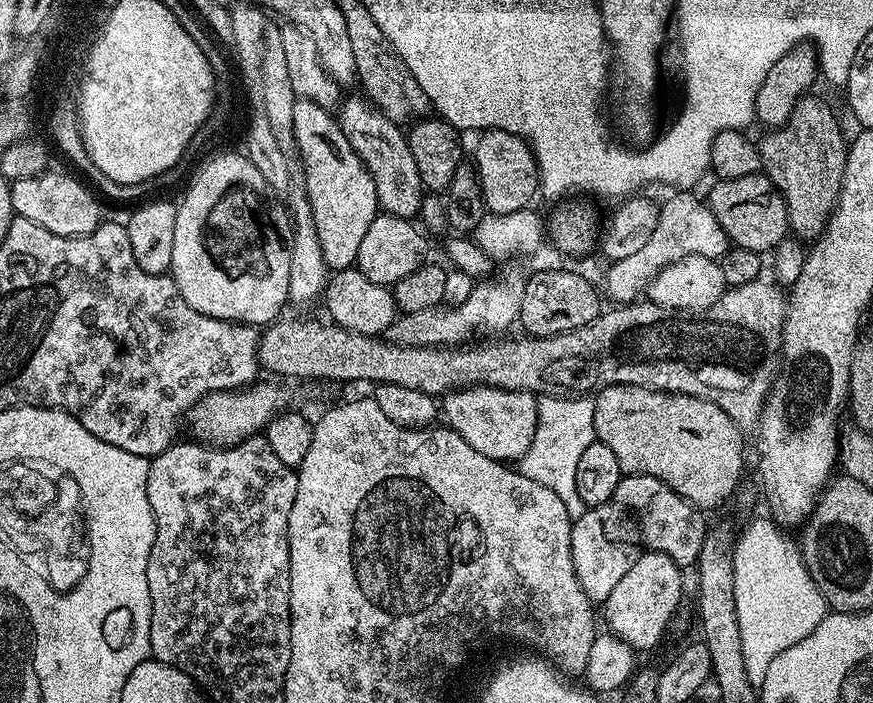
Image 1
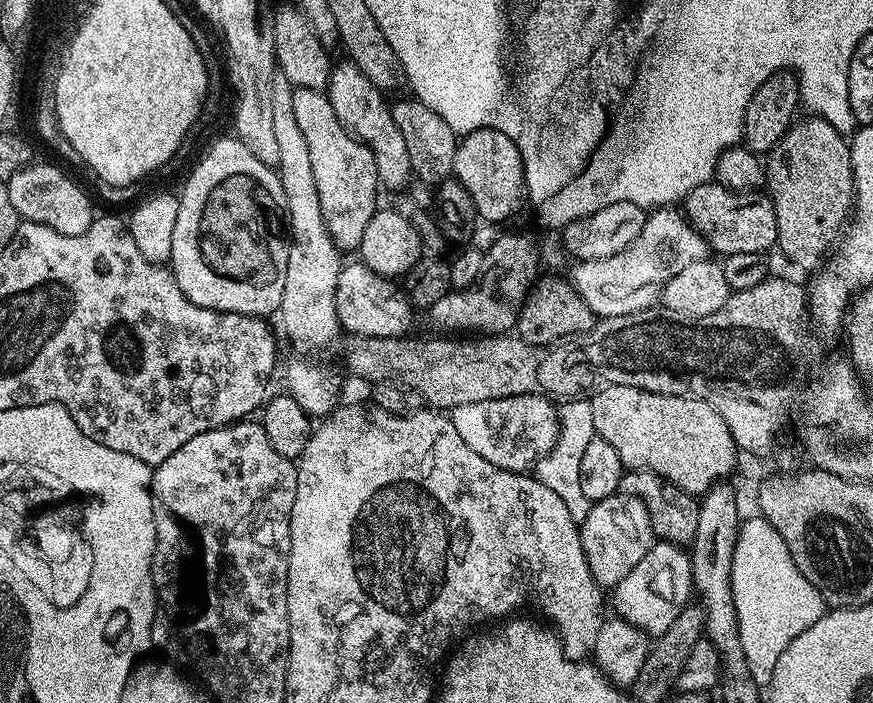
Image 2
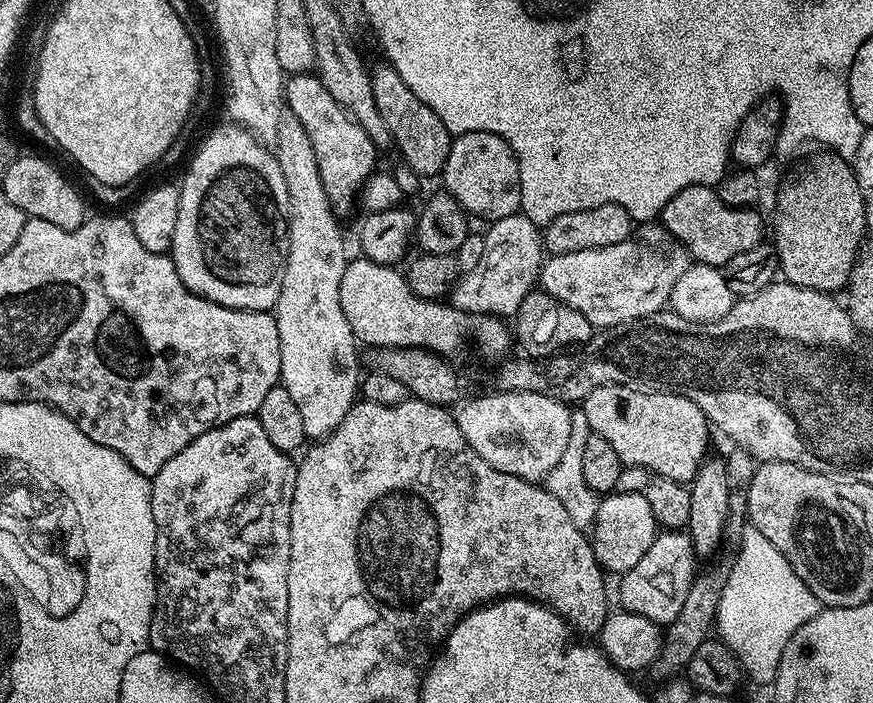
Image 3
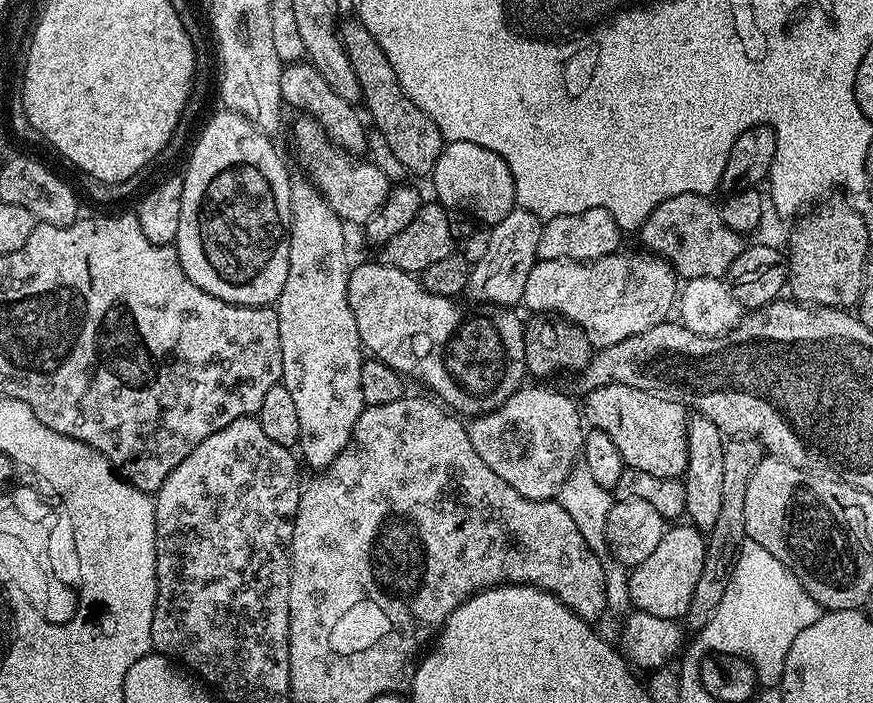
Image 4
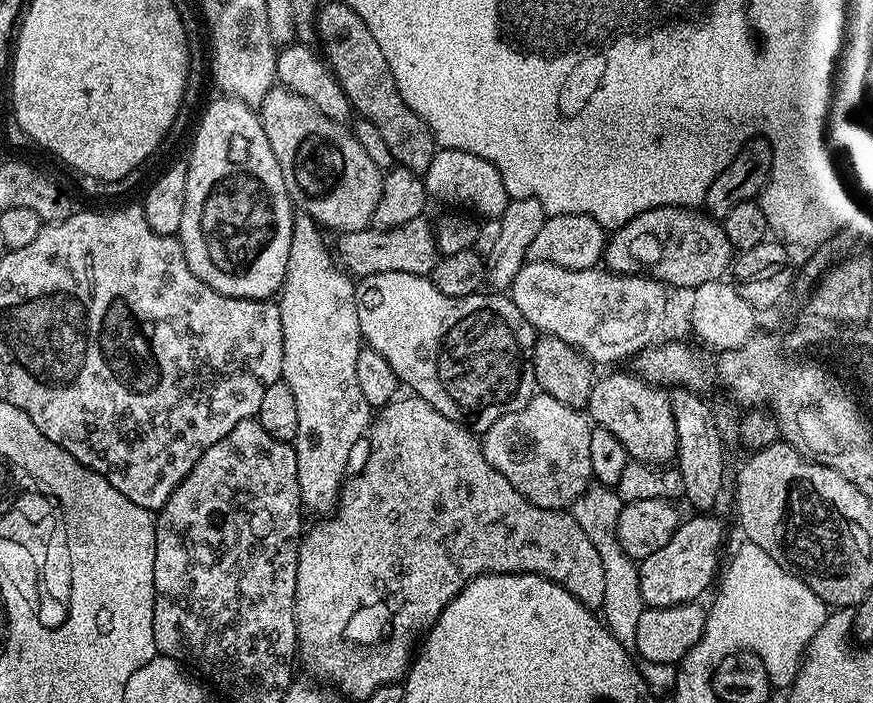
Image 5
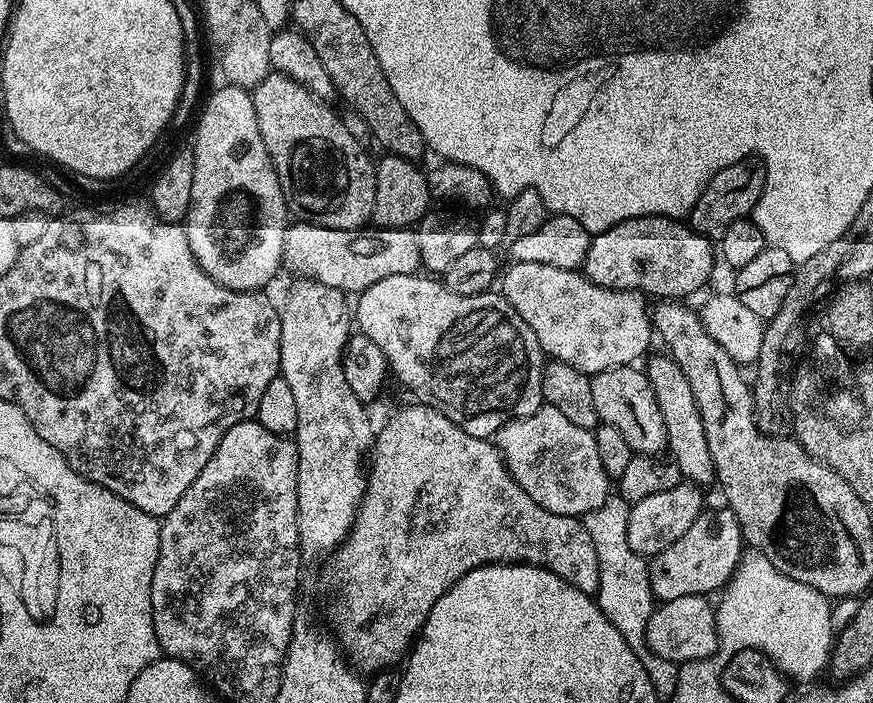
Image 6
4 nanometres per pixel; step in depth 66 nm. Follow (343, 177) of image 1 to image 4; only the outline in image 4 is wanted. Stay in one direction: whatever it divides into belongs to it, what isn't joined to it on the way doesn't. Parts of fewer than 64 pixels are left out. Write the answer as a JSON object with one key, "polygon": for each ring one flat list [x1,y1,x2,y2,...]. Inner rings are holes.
{"polygon":[[297,62,295,64,284,64,282,70,282,98,285,105,289,109,297,108,298,113,305,117,311,117,320,124,327,138,337,145,340,149,344,149,349,154,358,154,368,144,368,136,364,133,364,124,360,121,360,116,355,112,353,101,340,97,330,85,326,83,326,78,322,78,322,74,318,74,316,67,311,62]]}

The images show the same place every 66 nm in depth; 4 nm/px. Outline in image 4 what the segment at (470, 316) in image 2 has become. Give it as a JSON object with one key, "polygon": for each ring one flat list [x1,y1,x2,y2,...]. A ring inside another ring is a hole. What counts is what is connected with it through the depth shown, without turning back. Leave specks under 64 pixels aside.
{"polygon":[[519,206,502,221,491,225,490,250,471,265,468,274,467,299,476,304,519,305,524,299,526,278,530,278,530,270,536,265,541,227,541,217]]}

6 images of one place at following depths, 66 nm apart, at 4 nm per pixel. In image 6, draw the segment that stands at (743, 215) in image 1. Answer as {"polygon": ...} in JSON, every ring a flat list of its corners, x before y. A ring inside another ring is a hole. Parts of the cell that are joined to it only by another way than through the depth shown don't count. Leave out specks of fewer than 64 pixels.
{"polygon":[[639,216,618,222,605,232,595,233,582,271,590,282,603,288,613,288,619,292,642,292,648,298,688,298,684,296,694,295,711,278,715,264,718,264,718,256,713,241,693,230,687,223,670,216]]}

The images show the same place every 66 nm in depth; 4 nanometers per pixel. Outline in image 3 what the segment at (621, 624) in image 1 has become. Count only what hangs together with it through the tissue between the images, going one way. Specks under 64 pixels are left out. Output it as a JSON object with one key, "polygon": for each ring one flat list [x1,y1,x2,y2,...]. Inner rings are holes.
{"polygon":[[661,531,654,538,650,550,646,550,646,554,642,554,642,559,634,565,634,570,619,577,619,607,626,612,642,614,642,618,650,618,650,622,661,626,672,624,681,613,686,594,690,593,691,584,698,575,696,563,698,557,687,531]]}

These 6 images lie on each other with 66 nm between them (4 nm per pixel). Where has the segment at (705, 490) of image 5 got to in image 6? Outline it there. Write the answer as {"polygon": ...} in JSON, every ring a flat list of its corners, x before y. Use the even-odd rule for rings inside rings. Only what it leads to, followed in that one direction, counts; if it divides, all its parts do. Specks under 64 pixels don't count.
{"polygon":[[670,354,663,355,649,355,646,371,658,406,662,410,662,420,666,422,667,451,672,459,678,462,678,470,685,481,697,486,708,483,711,485,716,478,714,458,710,456,710,445,706,442,706,430,702,424,698,402,694,398,694,390,690,390,690,382,684,369,678,366,675,358]]}

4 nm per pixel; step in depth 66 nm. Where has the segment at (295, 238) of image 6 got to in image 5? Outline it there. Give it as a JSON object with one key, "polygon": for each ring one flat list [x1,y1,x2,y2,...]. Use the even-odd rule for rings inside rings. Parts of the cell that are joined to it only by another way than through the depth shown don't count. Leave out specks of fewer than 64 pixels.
{"polygon":[[427,215,410,218,402,226,377,228,369,226,357,232,346,232,334,244,334,252,345,272,353,278,363,278,370,274,383,272,401,272,431,277,434,266,441,258,436,244,436,230,433,221]]}

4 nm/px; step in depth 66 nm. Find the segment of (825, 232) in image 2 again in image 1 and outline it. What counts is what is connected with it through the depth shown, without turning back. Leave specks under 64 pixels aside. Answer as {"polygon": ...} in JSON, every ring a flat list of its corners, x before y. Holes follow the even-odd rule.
{"polygon":[[812,95,801,97,788,121,781,128,771,129,758,144,763,175,774,182,786,202,791,235,804,242,815,241,823,234,836,209,849,146,831,106]]}

